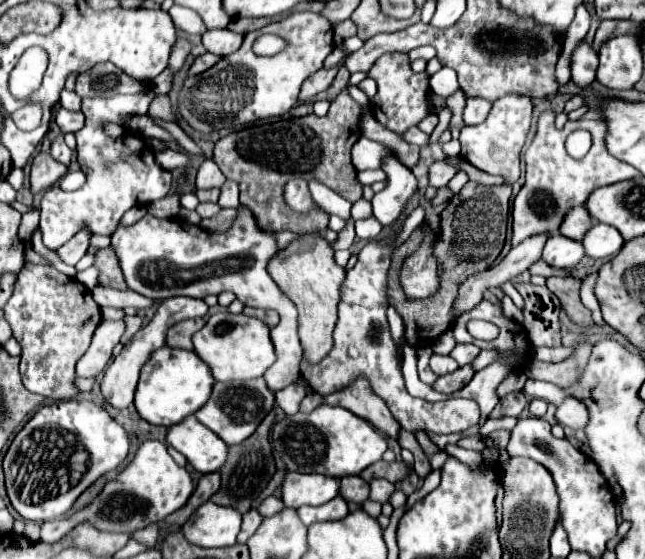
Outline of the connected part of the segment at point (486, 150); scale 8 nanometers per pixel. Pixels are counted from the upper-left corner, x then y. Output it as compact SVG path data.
M508 93L500 99L496 99L492 105L492 111L484 123L462 129L462 133L460 133L462 153L460 155L468 163L478 167L480 171L486 171L490 175L500 175L500 177L504 177L506 185L514 185L521 174L520 149L526 141L526 133L530 129L530 119L532 119L532 101L526 95Z

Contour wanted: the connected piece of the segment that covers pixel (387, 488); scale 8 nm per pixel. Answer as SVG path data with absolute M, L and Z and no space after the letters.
M374 479L370 483L370 499L378 501L378 503L388 503L390 495L396 491L396 487L390 481L384 479Z

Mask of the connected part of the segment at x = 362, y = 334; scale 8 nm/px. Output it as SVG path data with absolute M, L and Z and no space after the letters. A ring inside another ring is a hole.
M416 189L414 195L406 201L400 217L392 223L390 233L382 239L370 241L358 253L358 263L354 265L354 269L348 271L346 281L342 285L338 323L334 329L334 349L328 353L328 357L324 357L324 361L320 361L320 365L308 365L306 361L302 361L300 373L316 393L334 393L340 391L344 385L348 385L362 371L366 373L372 389L386 401L390 413L406 431L420 429L420 431L434 431L434 433L460 433L472 425L478 425L480 409L476 401L449 397L445 403L426 403L422 399L408 395L400 373L400 359L396 355L396 345L390 337L390 327L386 319L386 309L390 305L388 291L386 291L388 269L392 263L392 253L396 251L396 247L390 247L390 243L402 231L402 225L410 217L410 213L420 205L420 199L422 195Z

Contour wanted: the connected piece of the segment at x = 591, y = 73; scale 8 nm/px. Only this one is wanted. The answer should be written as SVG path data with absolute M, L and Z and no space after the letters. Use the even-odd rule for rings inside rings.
M582 41L572 55L572 81L578 87L588 87L596 77L596 69L598 69L598 55L590 45Z

